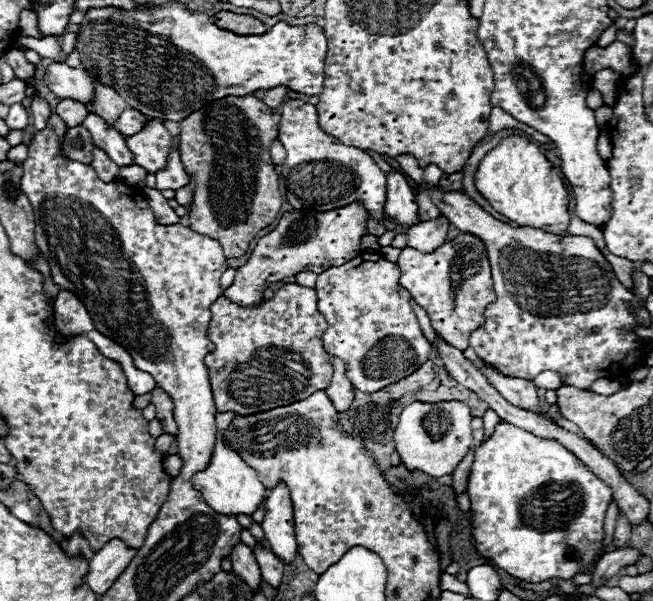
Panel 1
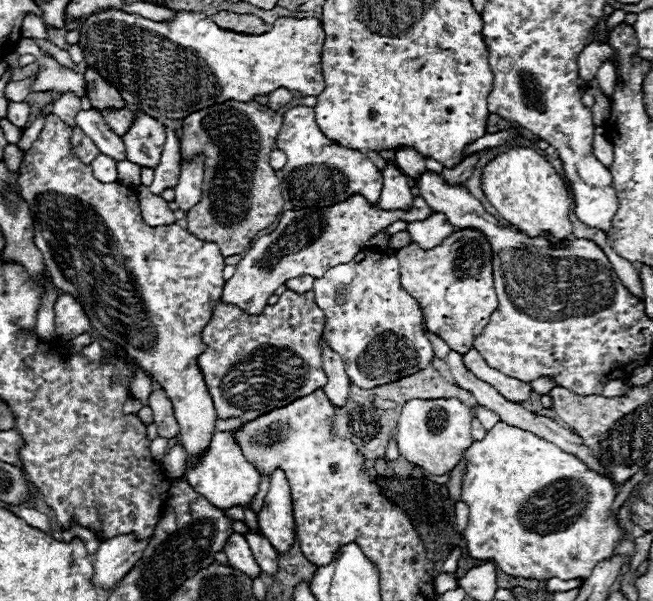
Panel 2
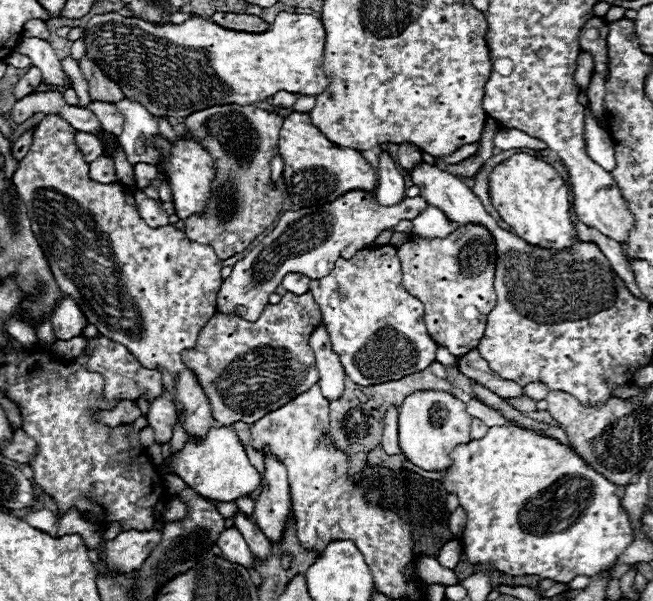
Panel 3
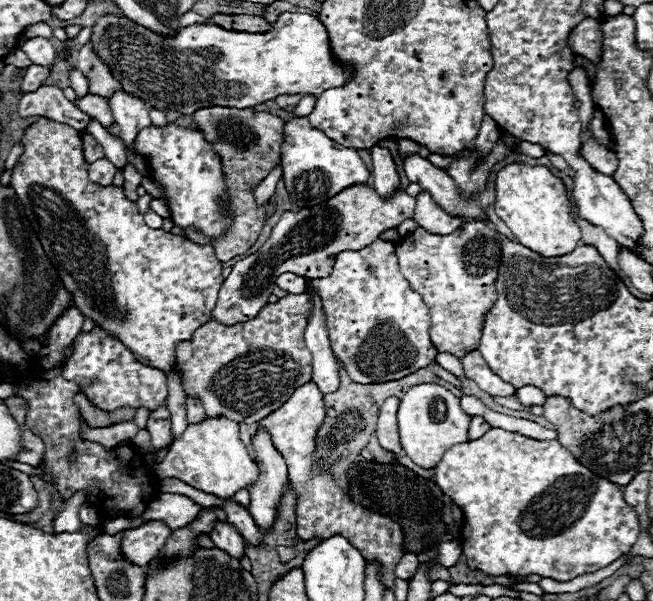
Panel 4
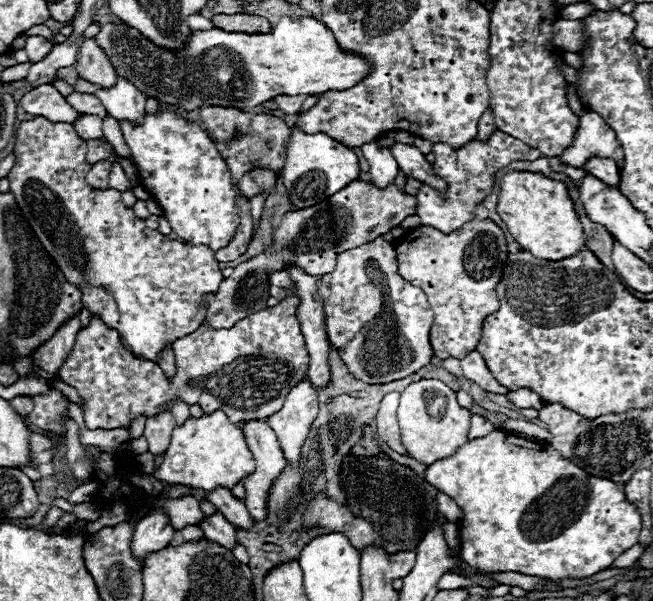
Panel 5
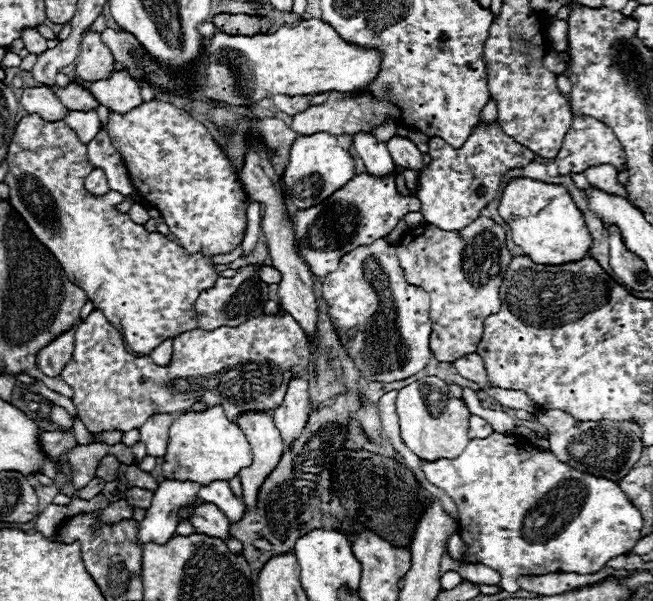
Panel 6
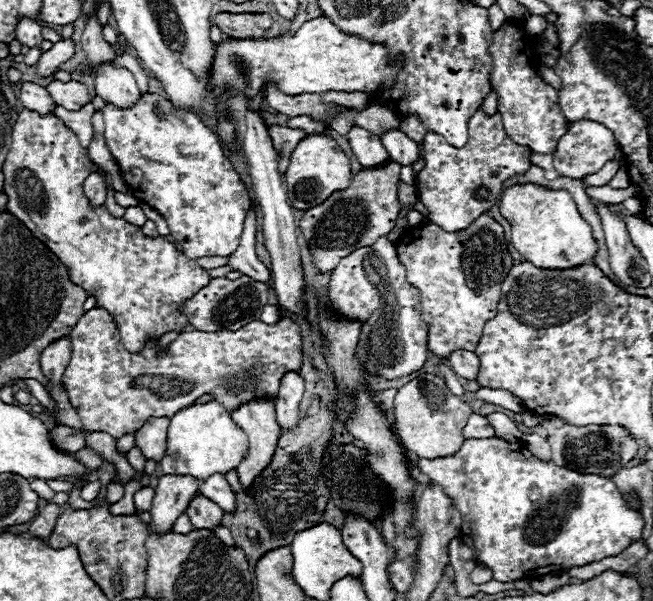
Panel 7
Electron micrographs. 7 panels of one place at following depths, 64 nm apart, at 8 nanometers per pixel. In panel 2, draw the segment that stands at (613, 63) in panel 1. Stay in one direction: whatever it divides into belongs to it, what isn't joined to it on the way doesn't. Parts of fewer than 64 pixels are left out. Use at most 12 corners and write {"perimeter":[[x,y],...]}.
{"perimeter":[[588,44],[578,56],[578,76],[596,78],[604,60],[614,58],[608,44]]}

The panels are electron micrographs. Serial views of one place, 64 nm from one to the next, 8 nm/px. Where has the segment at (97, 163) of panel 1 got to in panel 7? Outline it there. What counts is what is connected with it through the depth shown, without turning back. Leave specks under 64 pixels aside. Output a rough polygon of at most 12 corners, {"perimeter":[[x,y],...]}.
{"perimeter":[[90,174],[84,180],[84,196],[90,206],[106,200],[104,178]]}

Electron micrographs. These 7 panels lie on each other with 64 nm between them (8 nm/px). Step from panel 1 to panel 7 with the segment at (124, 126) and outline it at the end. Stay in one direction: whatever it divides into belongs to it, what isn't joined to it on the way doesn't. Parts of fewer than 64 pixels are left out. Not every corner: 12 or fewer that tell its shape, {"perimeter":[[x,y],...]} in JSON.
{"perimeter":[[52,80],[46,90],[66,110],[92,100],[82,82]]}

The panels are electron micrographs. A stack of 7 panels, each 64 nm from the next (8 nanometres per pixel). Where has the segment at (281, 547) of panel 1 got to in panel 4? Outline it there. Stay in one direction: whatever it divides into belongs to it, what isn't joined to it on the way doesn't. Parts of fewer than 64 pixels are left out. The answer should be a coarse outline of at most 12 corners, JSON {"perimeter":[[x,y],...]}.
{"perimeter":[[264,428],[252,446],[258,480],[248,486],[248,512],[270,528],[288,480],[286,462]]}

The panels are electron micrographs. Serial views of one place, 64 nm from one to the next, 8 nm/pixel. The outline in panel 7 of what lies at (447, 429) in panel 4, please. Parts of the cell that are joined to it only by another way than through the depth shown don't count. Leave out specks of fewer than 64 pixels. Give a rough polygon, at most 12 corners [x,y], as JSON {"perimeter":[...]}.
{"perimeter":[[426,372],[394,398],[398,436],[418,458],[454,454],[470,406]]}

